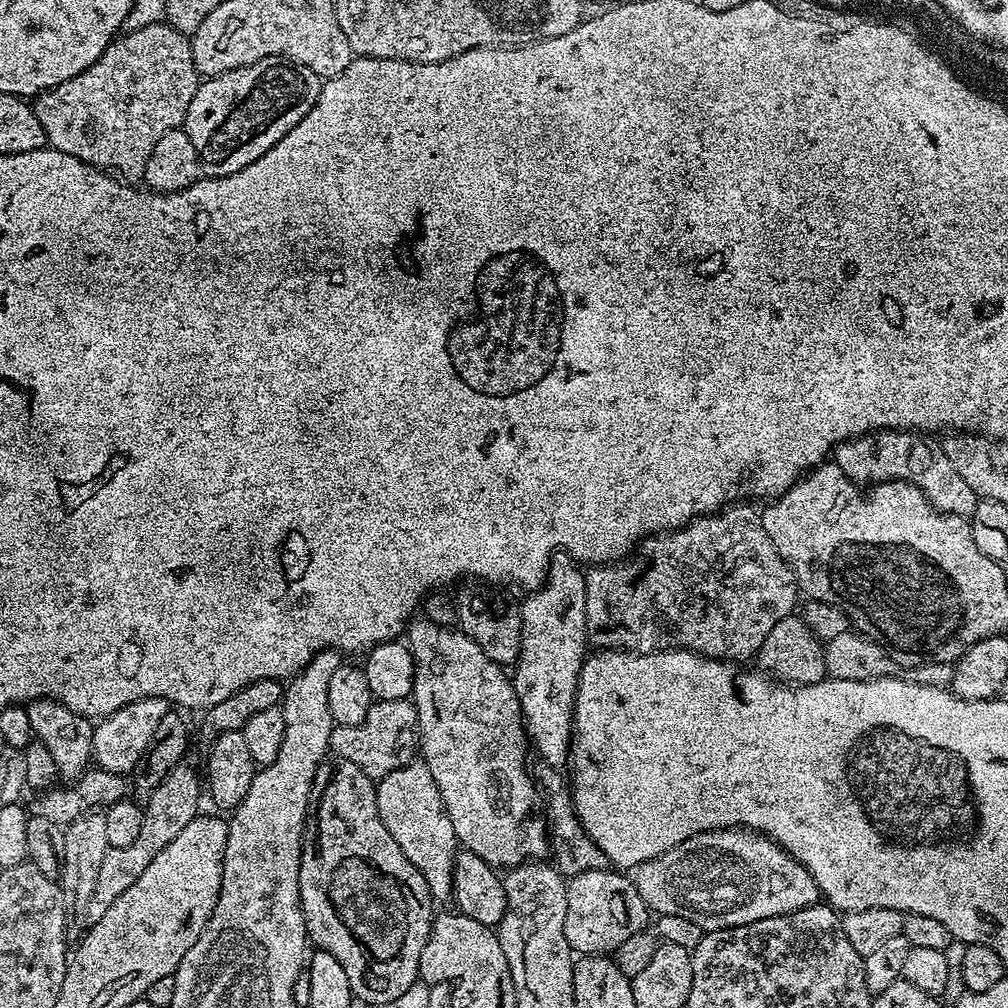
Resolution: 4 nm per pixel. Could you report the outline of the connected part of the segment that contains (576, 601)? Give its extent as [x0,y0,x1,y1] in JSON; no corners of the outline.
[510,554,589,770]

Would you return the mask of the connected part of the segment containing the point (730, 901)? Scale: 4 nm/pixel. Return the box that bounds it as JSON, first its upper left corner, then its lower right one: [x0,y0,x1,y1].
[634,827,821,932]

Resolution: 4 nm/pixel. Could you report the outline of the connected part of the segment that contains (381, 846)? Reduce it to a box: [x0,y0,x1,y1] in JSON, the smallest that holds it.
[300,758,434,1006]

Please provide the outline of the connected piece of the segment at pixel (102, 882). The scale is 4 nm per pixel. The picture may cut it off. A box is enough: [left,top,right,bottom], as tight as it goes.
[82,762,202,921]

